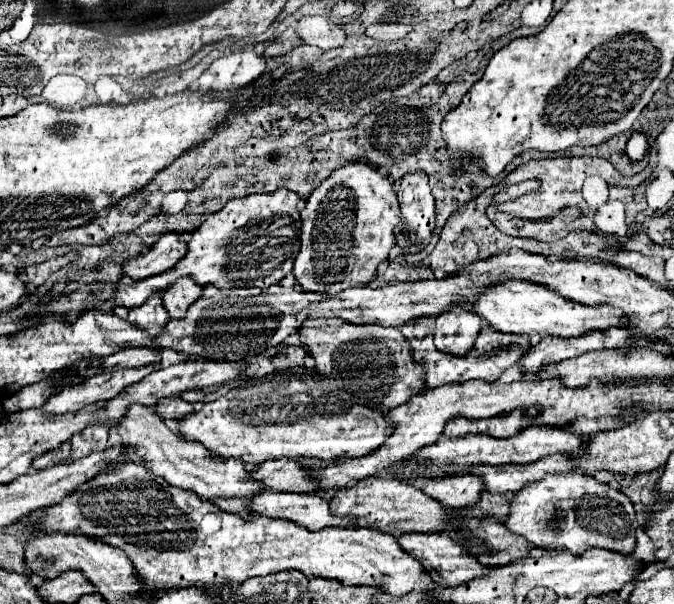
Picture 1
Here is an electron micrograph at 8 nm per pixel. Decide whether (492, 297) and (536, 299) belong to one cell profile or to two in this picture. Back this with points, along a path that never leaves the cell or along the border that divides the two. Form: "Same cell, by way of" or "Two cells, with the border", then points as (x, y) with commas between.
Same cell, by way of (514, 303)

